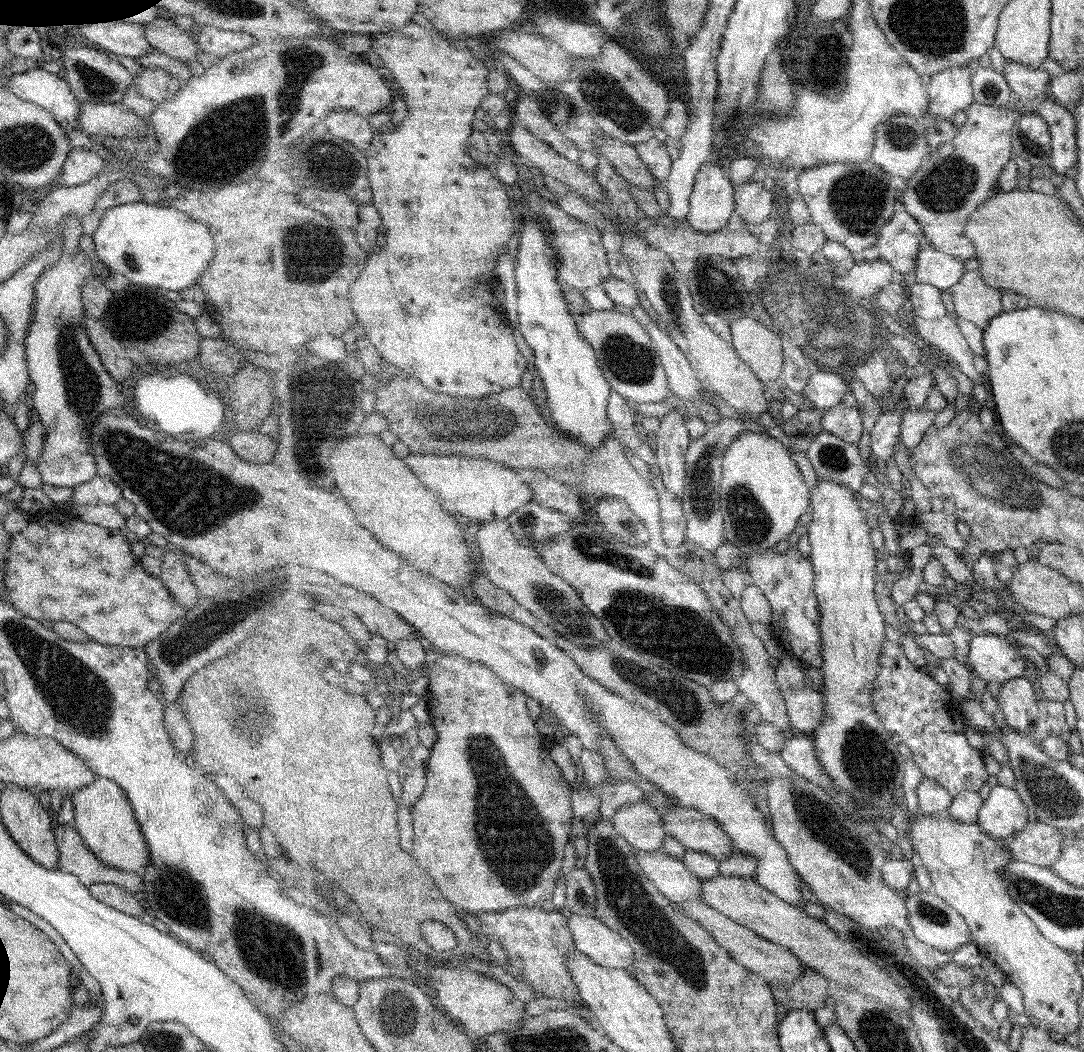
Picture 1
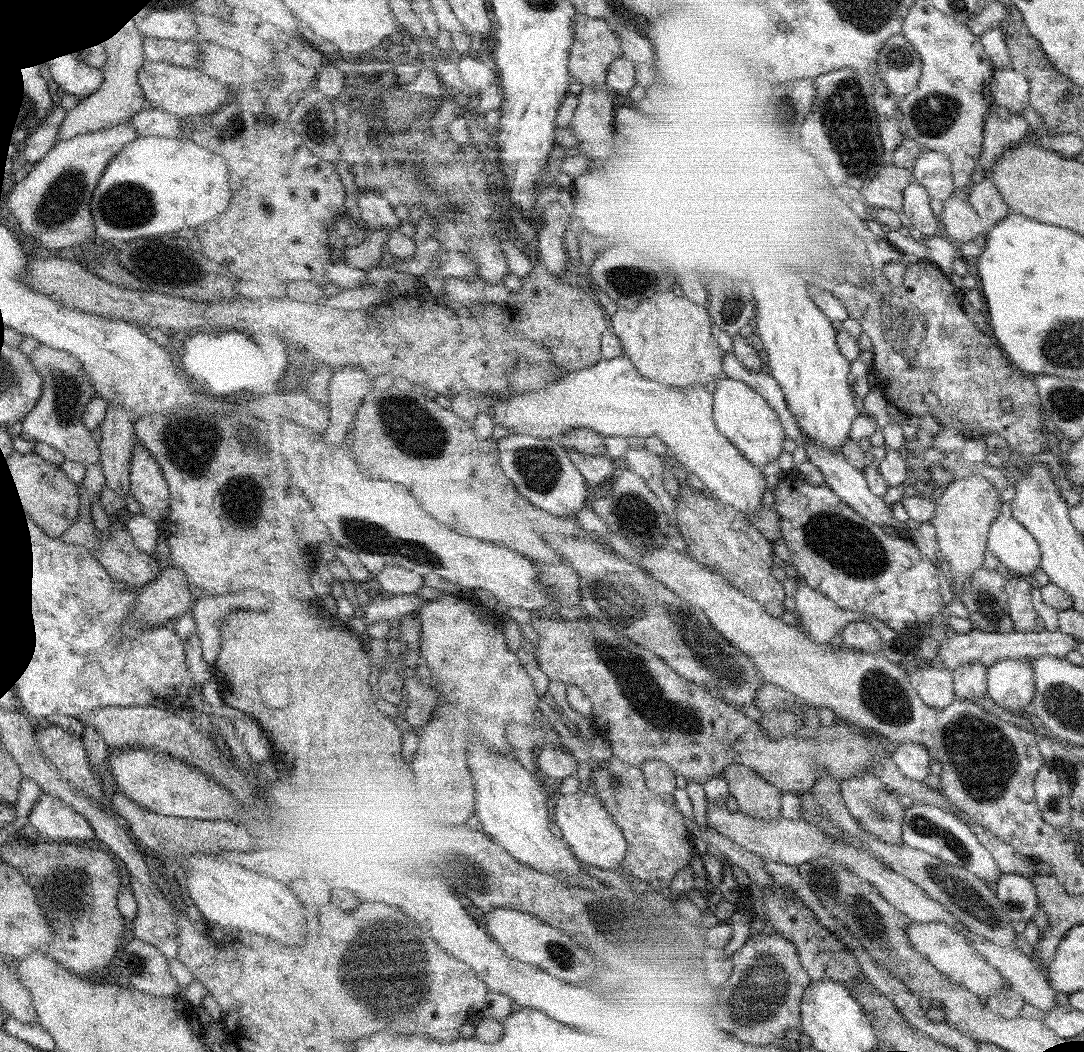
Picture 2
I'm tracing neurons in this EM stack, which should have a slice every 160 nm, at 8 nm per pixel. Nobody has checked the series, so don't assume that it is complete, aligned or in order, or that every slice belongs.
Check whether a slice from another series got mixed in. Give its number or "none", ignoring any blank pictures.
none

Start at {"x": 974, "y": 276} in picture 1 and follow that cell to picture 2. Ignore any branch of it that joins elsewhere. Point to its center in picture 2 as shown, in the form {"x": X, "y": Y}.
{"x": 964, "y": 223}

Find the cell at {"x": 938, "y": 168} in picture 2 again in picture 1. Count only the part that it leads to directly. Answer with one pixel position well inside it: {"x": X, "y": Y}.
{"x": 943, "y": 272}

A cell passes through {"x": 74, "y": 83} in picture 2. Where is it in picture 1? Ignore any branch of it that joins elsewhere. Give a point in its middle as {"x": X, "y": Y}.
{"x": 52, "y": 92}

